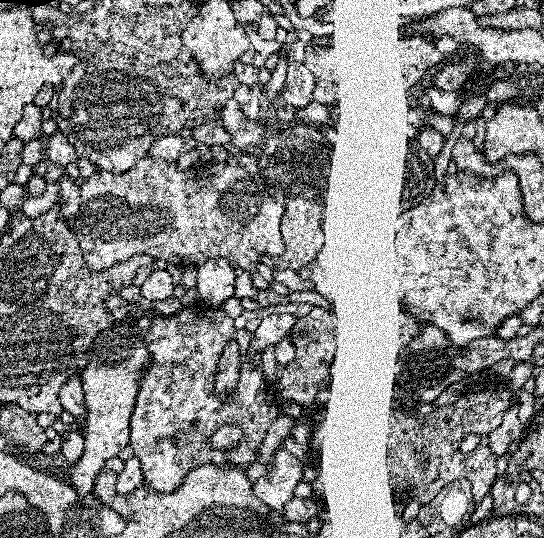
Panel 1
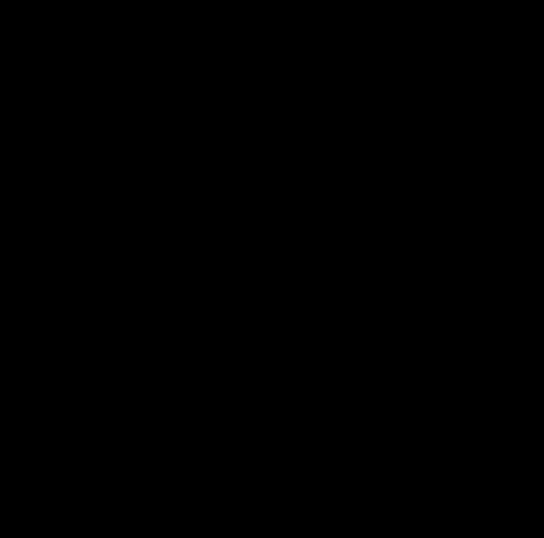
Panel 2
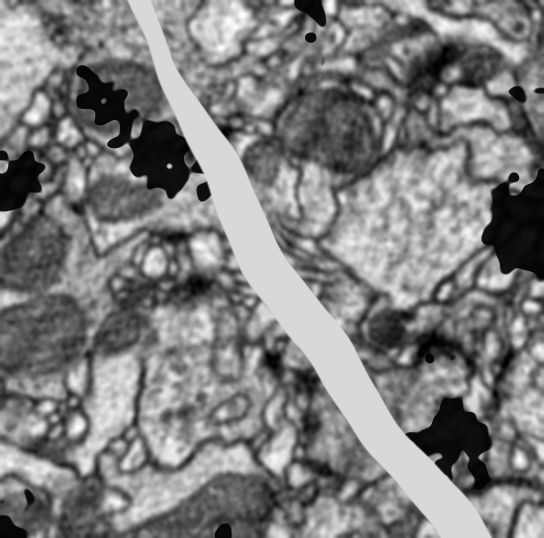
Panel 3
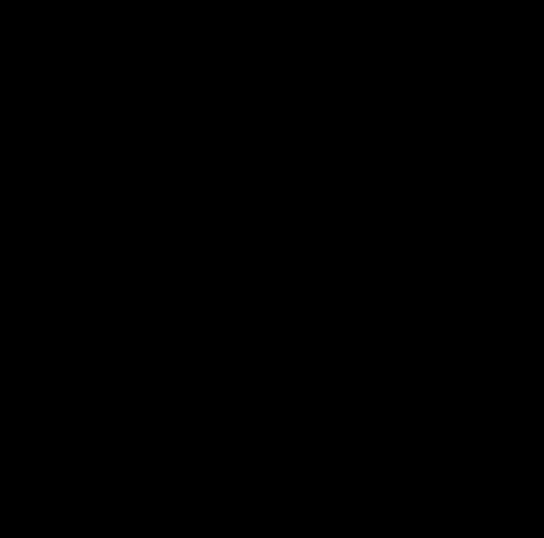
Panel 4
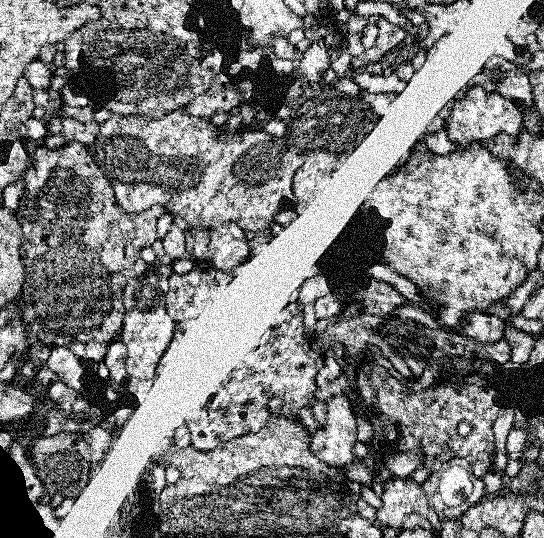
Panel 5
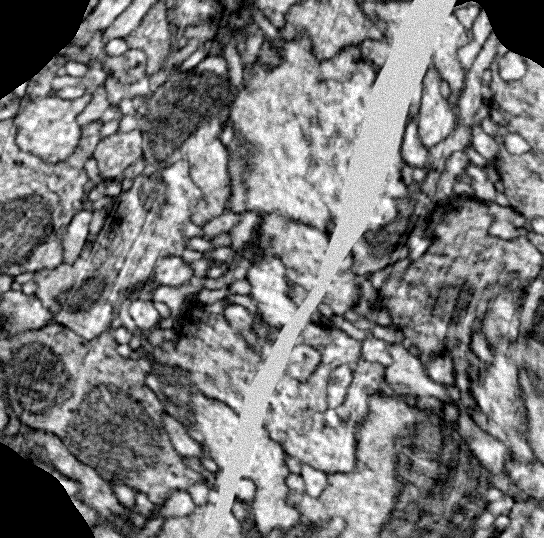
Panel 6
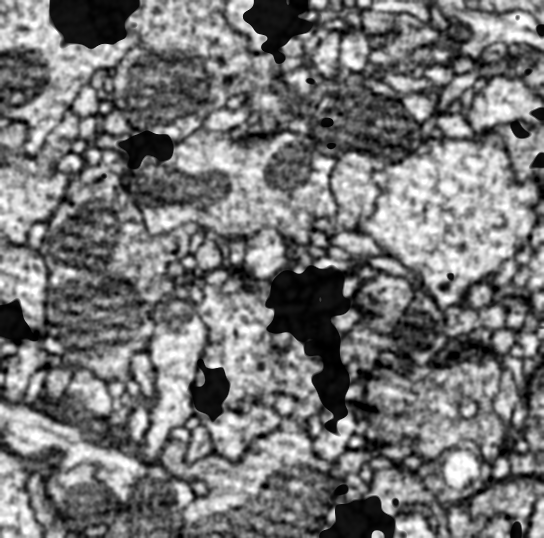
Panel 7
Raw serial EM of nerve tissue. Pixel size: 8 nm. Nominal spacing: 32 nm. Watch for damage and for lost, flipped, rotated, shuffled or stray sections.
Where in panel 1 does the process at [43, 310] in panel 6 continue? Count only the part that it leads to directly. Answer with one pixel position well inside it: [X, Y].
[71, 195]

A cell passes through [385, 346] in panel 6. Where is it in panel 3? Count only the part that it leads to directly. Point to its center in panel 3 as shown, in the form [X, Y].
[273, 411]

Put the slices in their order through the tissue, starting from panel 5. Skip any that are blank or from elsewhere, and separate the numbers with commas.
5, 7, 1, 3, 6

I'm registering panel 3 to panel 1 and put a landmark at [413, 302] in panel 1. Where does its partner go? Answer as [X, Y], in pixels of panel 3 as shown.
[368, 272]

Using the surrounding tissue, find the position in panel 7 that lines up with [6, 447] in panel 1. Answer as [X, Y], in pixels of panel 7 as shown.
[71, 420]

